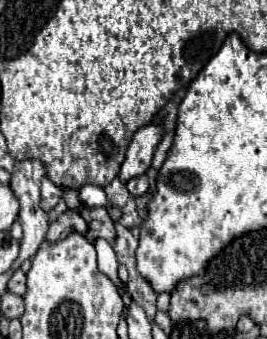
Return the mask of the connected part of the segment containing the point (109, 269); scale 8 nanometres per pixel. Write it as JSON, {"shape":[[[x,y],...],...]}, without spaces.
{"shape":[[[95,238],[95,240],[93,240],[93,246],[95,246],[95,250],[97,250],[99,270],[117,286],[119,294],[123,296],[123,294],[125,294],[125,292],[123,292],[123,282],[121,282],[119,276],[117,276],[117,266],[119,266],[119,262],[117,262],[117,256],[115,256],[111,244],[105,242],[103,238]]]}

